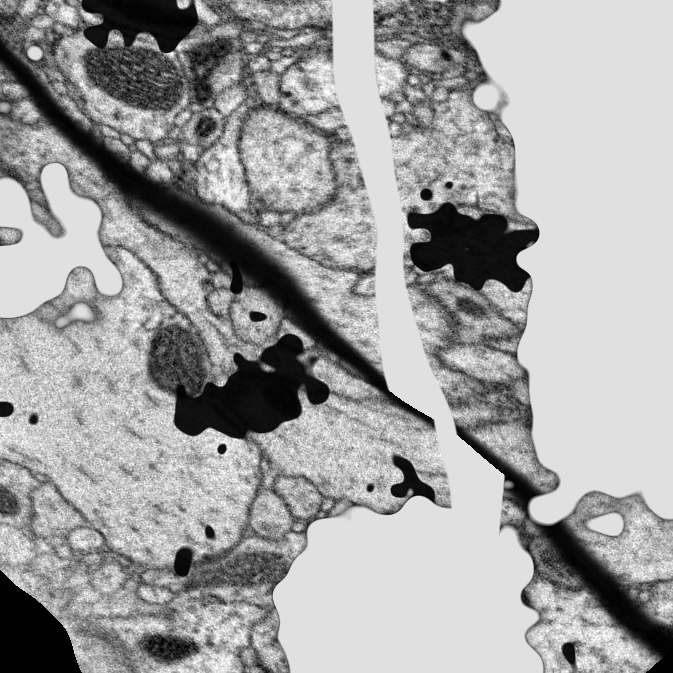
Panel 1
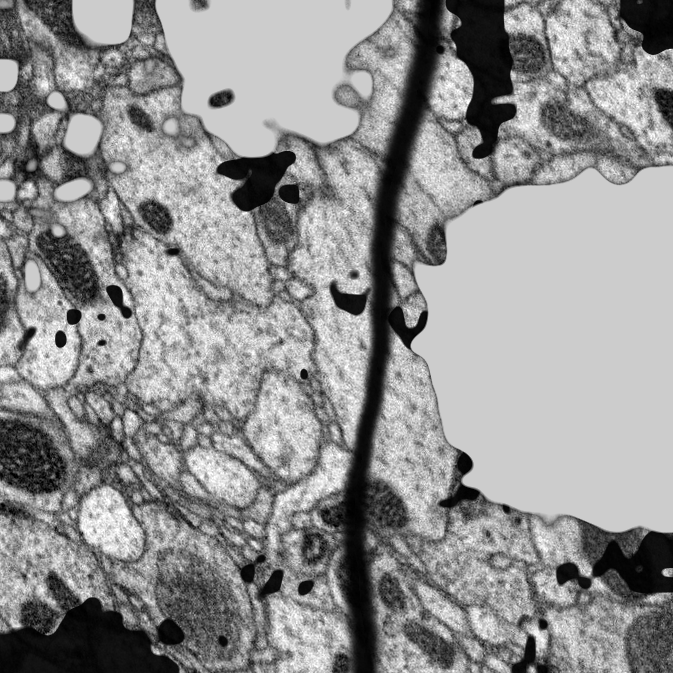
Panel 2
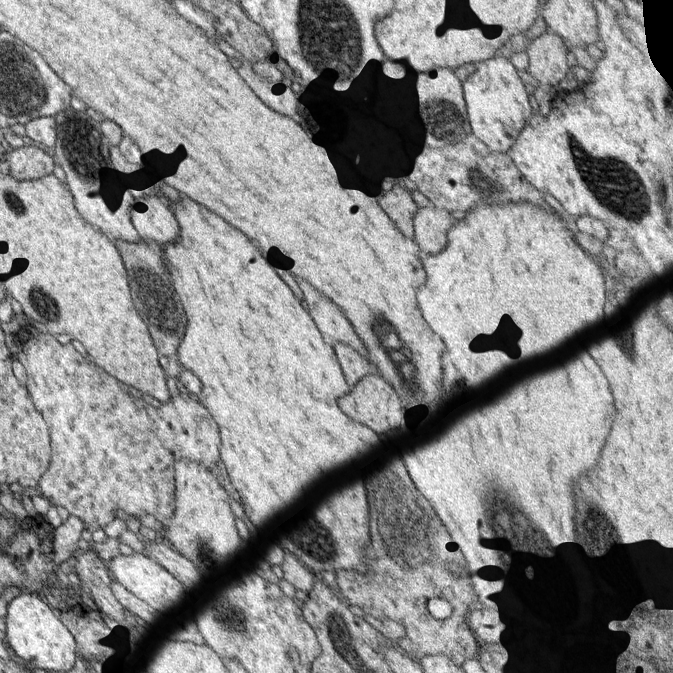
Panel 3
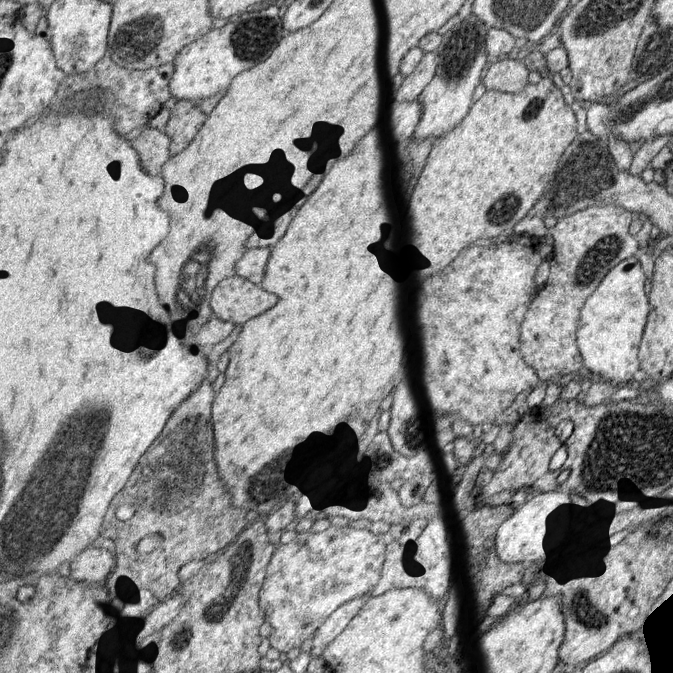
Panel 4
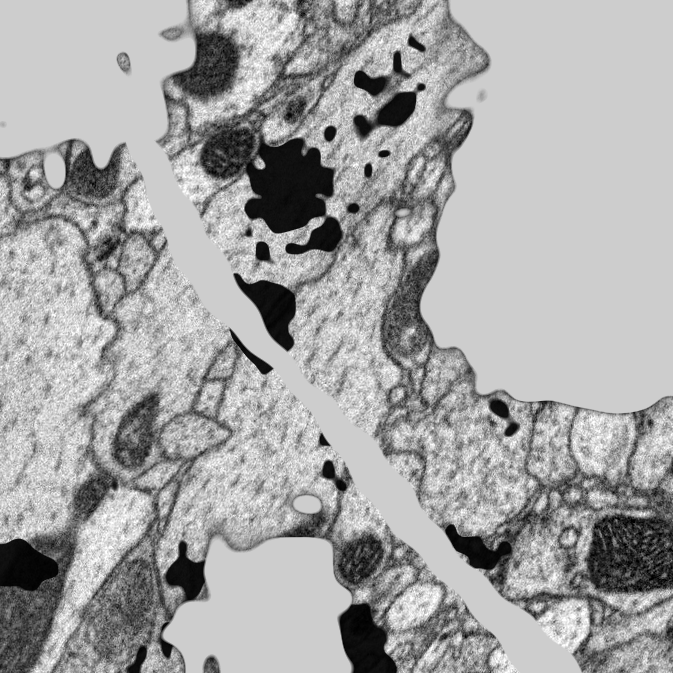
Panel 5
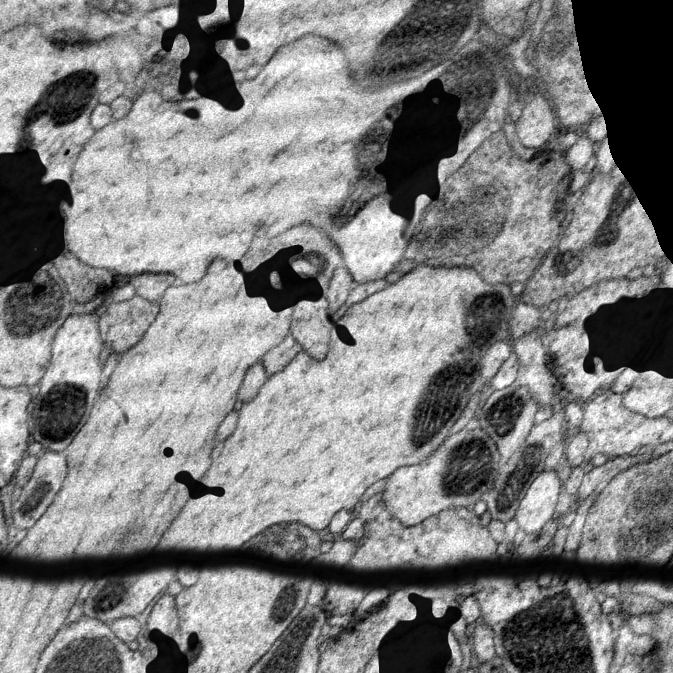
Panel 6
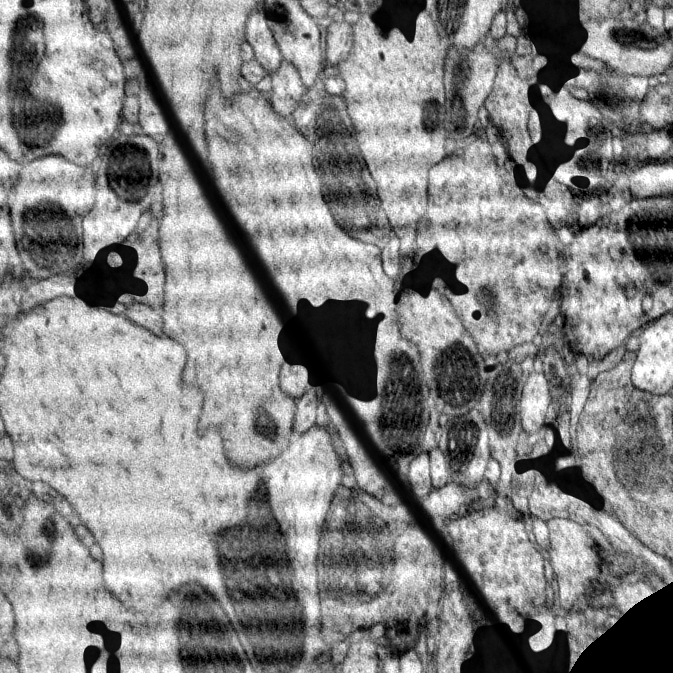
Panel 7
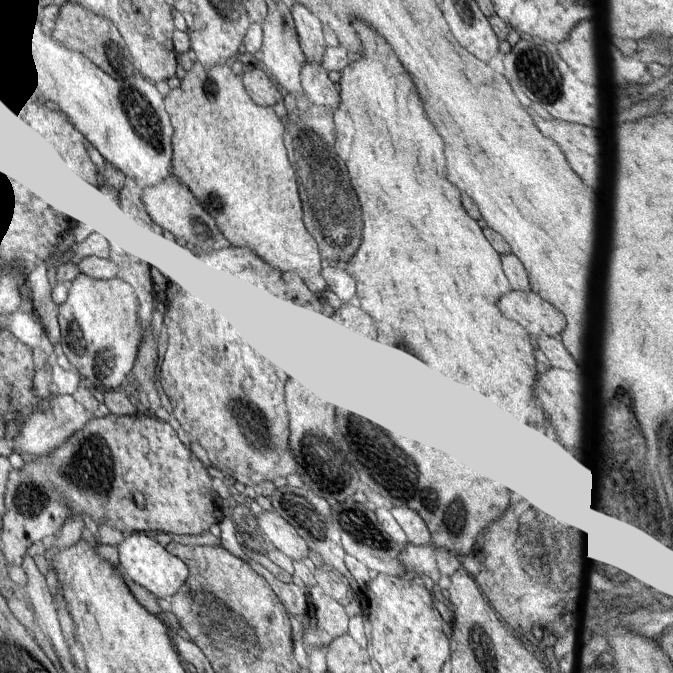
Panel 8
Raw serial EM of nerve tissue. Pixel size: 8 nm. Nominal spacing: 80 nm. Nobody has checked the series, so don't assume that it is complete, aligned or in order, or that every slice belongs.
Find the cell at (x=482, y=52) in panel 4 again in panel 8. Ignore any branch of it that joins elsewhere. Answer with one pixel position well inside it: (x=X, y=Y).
(x=281, y=52)

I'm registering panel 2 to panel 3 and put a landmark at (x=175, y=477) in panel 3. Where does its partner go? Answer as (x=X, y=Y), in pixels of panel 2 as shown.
(x=261, y=378)

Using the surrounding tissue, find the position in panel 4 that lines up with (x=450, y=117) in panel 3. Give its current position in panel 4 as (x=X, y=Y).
(x=127, y=37)

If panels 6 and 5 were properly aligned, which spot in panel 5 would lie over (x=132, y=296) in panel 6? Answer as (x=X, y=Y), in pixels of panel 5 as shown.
(x=116, y=269)

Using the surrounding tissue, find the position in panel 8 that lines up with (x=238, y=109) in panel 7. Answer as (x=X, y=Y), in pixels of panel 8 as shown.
(x=368, y=79)

